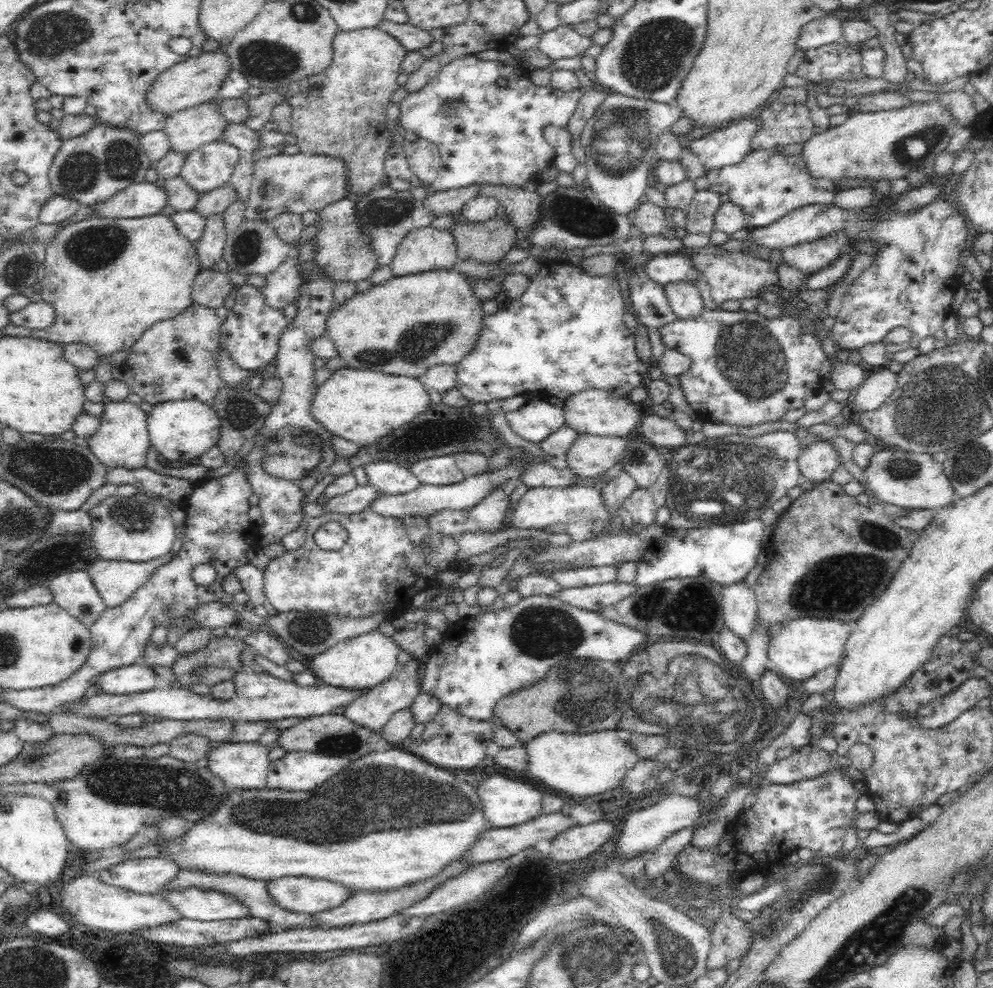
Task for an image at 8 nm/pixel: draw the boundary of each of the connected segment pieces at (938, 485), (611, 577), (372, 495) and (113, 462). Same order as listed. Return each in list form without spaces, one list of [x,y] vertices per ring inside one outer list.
[[[881,448],[870,458],[864,477],[869,488],[882,503],[894,504],[908,509],[932,509],[947,507],[956,499],[951,480],[944,474],[942,463],[946,452],[936,454],[917,453],[898,448]]]
[[[617,564],[599,567],[576,567],[554,571],[551,578],[555,580],[557,588],[594,586],[614,581],[617,573]]]
[[[371,484],[356,485],[354,490],[346,494],[333,496],[322,504],[322,512],[337,512],[338,514],[354,514],[368,509],[372,501],[381,494]]]
[[[106,402],[104,403],[104,414],[100,416],[101,422],[96,432],[85,438],[89,444],[89,449],[98,460],[107,468],[144,468],[146,466],[146,454],[151,445],[149,432],[147,429],[147,418],[143,410],[133,403]]]

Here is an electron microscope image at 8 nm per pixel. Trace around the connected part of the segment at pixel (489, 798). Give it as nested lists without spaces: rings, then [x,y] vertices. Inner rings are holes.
[[[492,774],[488,775],[475,789],[483,806],[484,818],[489,822],[490,827],[506,828],[521,825],[543,813],[543,792],[526,782]]]

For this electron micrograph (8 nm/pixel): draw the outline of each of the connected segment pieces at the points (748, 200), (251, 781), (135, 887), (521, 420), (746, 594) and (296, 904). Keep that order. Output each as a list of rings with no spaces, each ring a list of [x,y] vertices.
[[[765,149],[751,151],[739,164],[708,171],[705,176],[711,190],[728,194],[731,202],[742,208],[748,228],[764,228],[807,205],[830,205],[839,191],[830,179],[810,177],[800,155],[786,156]]]
[[[256,742],[220,743],[210,746],[208,771],[221,778],[228,788],[263,789],[270,761],[268,745]]]
[[[146,857],[124,860],[102,869],[98,878],[104,883],[138,894],[156,894],[180,871],[167,858]]]
[[[527,400],[518,410],[506,413],[509,428],[530,442],[541,443],[565,426],[564,410],[543,400]]]
[[[746,581],[723,586],[723,619],[724,627],[746,640],[757,625],[757,600],[752,588]]]
[[[284,876],[266,881],[272,901],[284,910],[314,914],[337,908],[352,896],[352,890],[325,878]]]

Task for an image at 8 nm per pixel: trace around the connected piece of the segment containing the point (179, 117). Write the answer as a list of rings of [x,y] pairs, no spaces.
[[[220,97],[171,113],[163,131],[170,140],[170,151],[192,153],[200,146],[221,140],[224,125],[228,122],[217,110]]]

